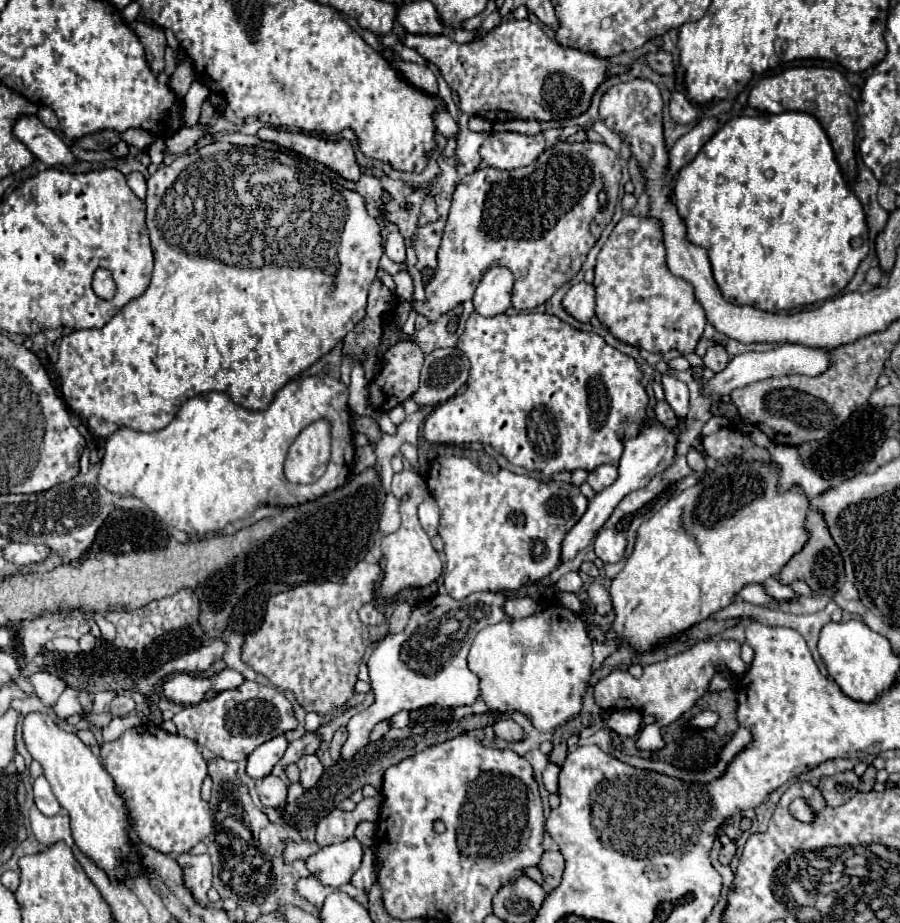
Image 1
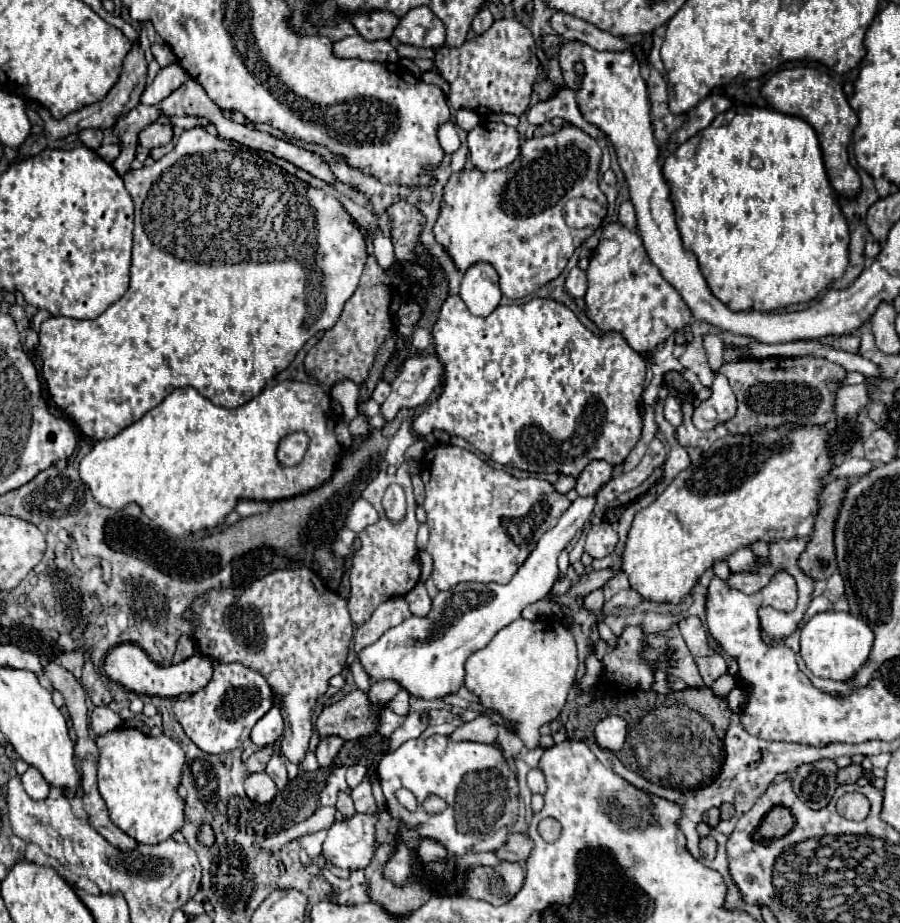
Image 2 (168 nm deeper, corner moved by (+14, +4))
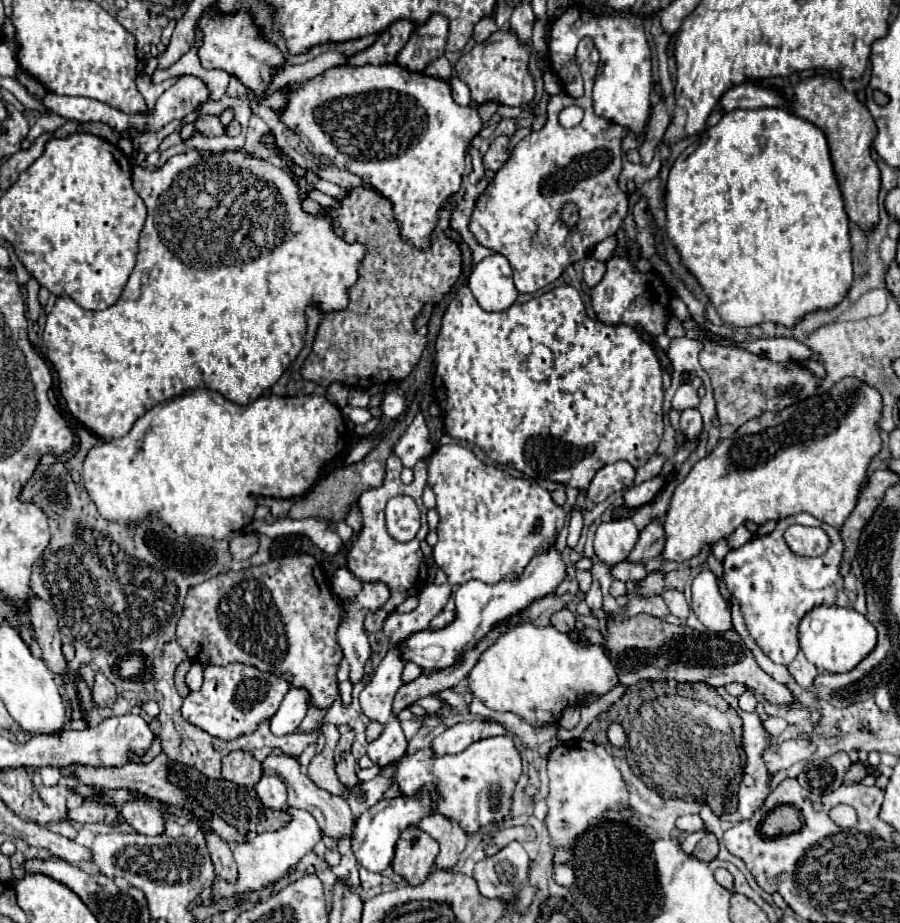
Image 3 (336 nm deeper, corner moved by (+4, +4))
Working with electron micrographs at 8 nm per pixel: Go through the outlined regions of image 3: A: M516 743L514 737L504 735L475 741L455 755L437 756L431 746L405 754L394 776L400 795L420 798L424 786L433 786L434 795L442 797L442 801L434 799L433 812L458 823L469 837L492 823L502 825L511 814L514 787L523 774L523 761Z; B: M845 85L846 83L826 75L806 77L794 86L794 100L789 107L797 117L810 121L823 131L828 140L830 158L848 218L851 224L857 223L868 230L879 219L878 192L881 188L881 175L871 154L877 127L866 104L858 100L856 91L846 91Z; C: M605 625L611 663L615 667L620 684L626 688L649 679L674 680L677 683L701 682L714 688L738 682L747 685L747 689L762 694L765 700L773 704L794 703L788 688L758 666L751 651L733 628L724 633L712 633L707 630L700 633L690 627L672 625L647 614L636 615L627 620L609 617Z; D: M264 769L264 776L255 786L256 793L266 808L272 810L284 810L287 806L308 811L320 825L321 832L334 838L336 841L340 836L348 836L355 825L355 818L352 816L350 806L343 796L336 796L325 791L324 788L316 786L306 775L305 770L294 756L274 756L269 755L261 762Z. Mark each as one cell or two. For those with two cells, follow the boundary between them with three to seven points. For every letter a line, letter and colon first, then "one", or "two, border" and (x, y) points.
A: one
B: one
C: one
D: two, border (264, 775), (274, 774), (283, 782), (286, 788), (287, 805)

